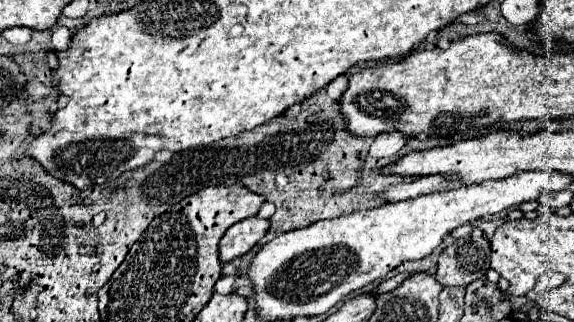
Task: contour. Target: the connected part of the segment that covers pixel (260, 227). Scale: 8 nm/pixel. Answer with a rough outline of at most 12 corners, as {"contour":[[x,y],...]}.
{"contour":[[243,219],[219,243],[221,263],[249,253],[269,221]]}

